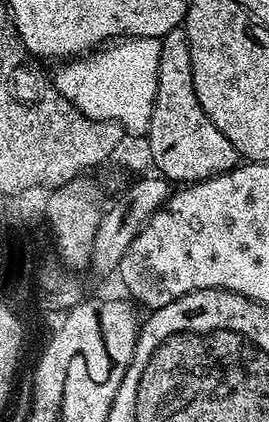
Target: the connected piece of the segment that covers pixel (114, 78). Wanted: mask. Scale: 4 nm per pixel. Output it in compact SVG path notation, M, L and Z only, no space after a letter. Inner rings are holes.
M125 38L63 63L54 81L58 92L87 118L116 122L129 135L147 135L158 88L160 39Z

